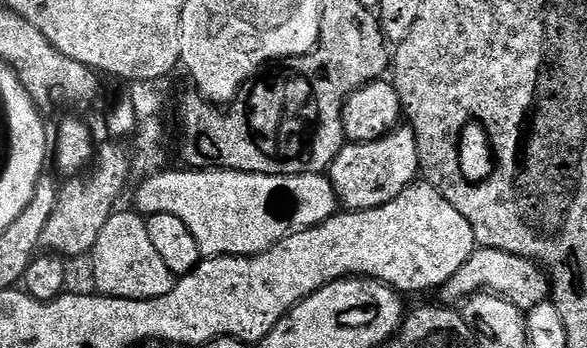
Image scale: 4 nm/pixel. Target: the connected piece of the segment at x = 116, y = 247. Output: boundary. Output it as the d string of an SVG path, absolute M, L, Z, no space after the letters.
M122 208L113 213L96 240L92 259L97 289L101 293L111 294L113 298L128 300L152 300L156 296L168 296L176 281L174 269L150 235L149 221L133 209L130 210Z

